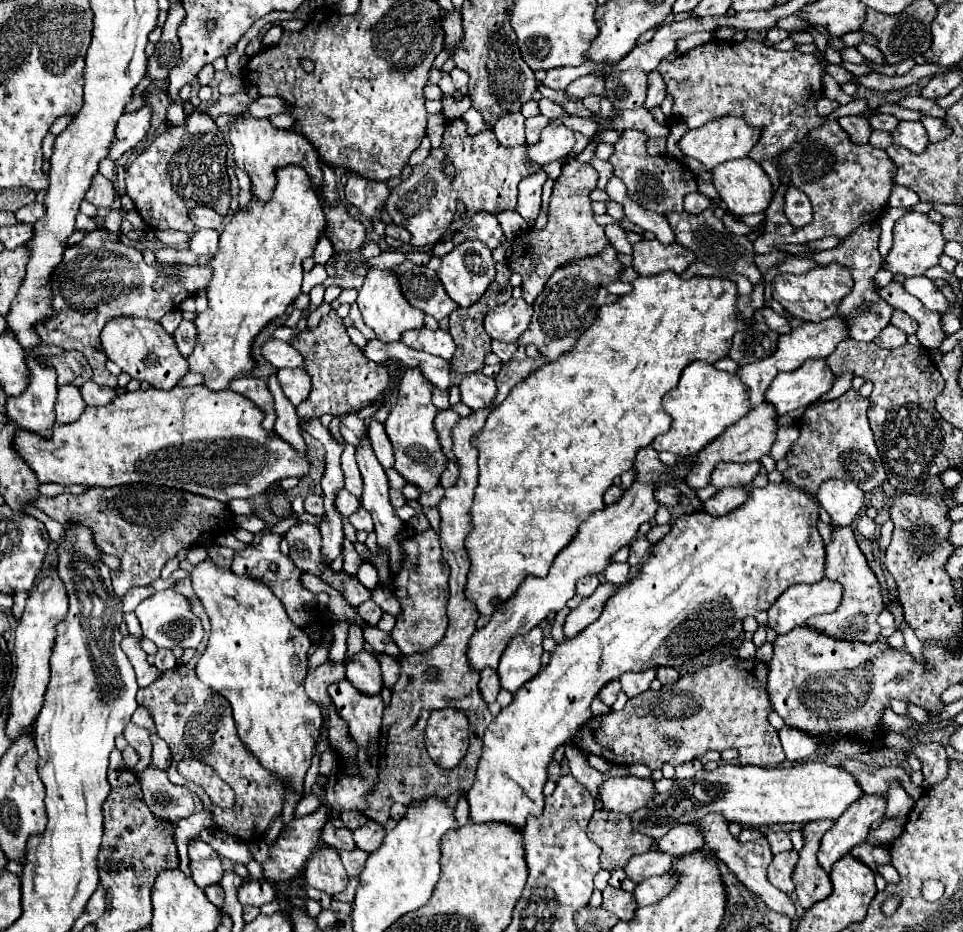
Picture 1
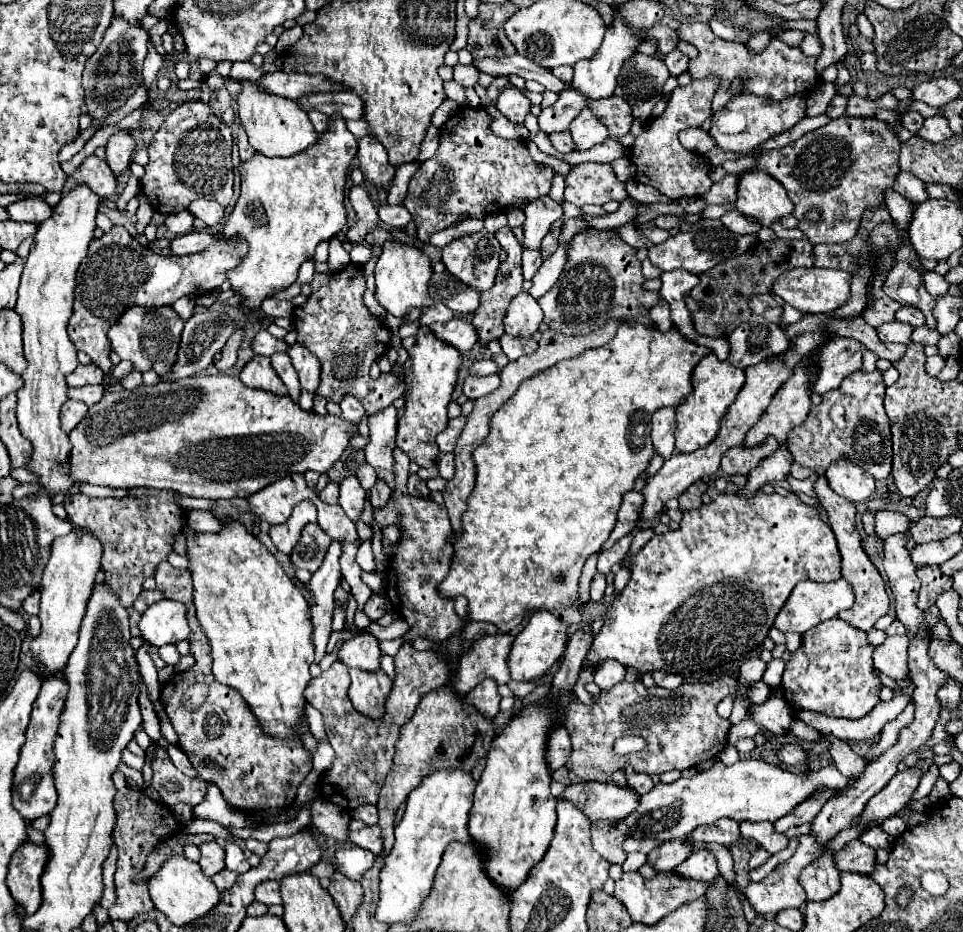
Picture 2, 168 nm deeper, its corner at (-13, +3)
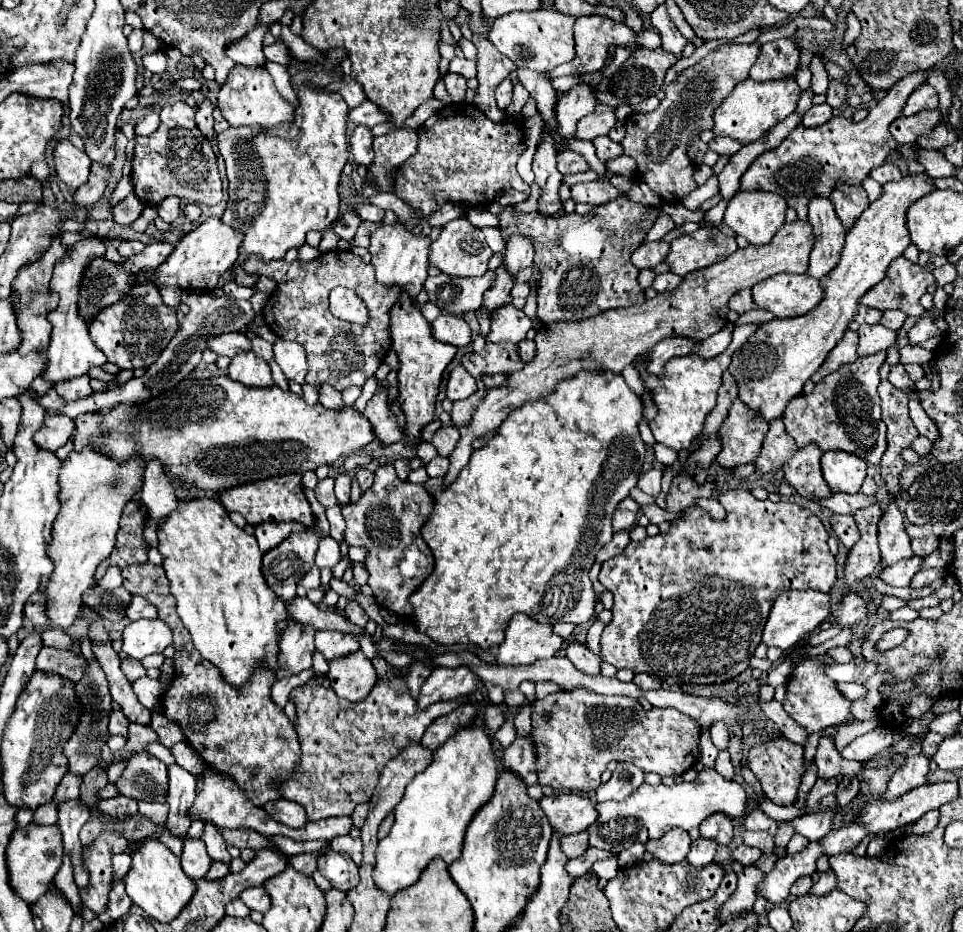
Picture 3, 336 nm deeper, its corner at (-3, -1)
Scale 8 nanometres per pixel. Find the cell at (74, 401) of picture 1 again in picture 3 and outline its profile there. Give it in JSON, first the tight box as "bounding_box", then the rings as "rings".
{"bounding_box":[35,415,75,451],"rings":[[[47,415],[43,427],[35,433],[35,443],[39,443],[39,447],[45,447],[47,451],[57,451],[69,441],[73,429],[75,421],[69,415]]]}

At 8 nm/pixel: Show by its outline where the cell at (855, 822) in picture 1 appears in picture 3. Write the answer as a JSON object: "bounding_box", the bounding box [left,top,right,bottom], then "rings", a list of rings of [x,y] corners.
{"bounding_box":[883,755,929,801],"rings":[[[925,755],[909,757],[909,761],[903,767],[899,767],[891,777],[889,787],[883,793],[883,801],[895,801],[907,791],[923,785],[927,771],[929,771],[929,759]]]}

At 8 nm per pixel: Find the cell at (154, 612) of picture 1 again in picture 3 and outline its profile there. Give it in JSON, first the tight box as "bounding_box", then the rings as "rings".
{"bounding_box":[123,619,173,659],"rings":[[[137,619],[123,629],[123,651],[133,659],[163,653],[173,643],[171,627],[157,619]]]}

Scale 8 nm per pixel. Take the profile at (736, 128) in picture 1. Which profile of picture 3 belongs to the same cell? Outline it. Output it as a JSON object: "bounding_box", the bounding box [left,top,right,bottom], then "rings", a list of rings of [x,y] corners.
{"bounding_box":[713,79,799,145],"rings":[[[745,79],[725,97],[725,101],[713,113],[713,133],[715,137],[729,137],[743,145],[763,137],[777,121],[785,119],[799,101],[799,85],[795,79],[781,79],[779,83],[755,83]]]}

